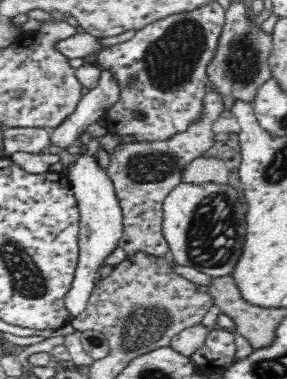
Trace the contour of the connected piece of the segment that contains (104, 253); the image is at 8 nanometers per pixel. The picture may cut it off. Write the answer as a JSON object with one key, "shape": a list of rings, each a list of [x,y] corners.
{"shape":[[[85,151],[73,163],[71,172],[68,176],[74,195],[76,196],[79,209],[79,259],[75,272],[75,279],[67,296],[64,300],[65,307],[70,312],[71,319],[79,316],[87,307],[92,291],[96,286],[99,270],[103,267],[102,263],[111,253],[119,247],[122,237],[122,216],[121,207],[115,194],[113,183],[97,163],[97,159],[87,154]]]}

